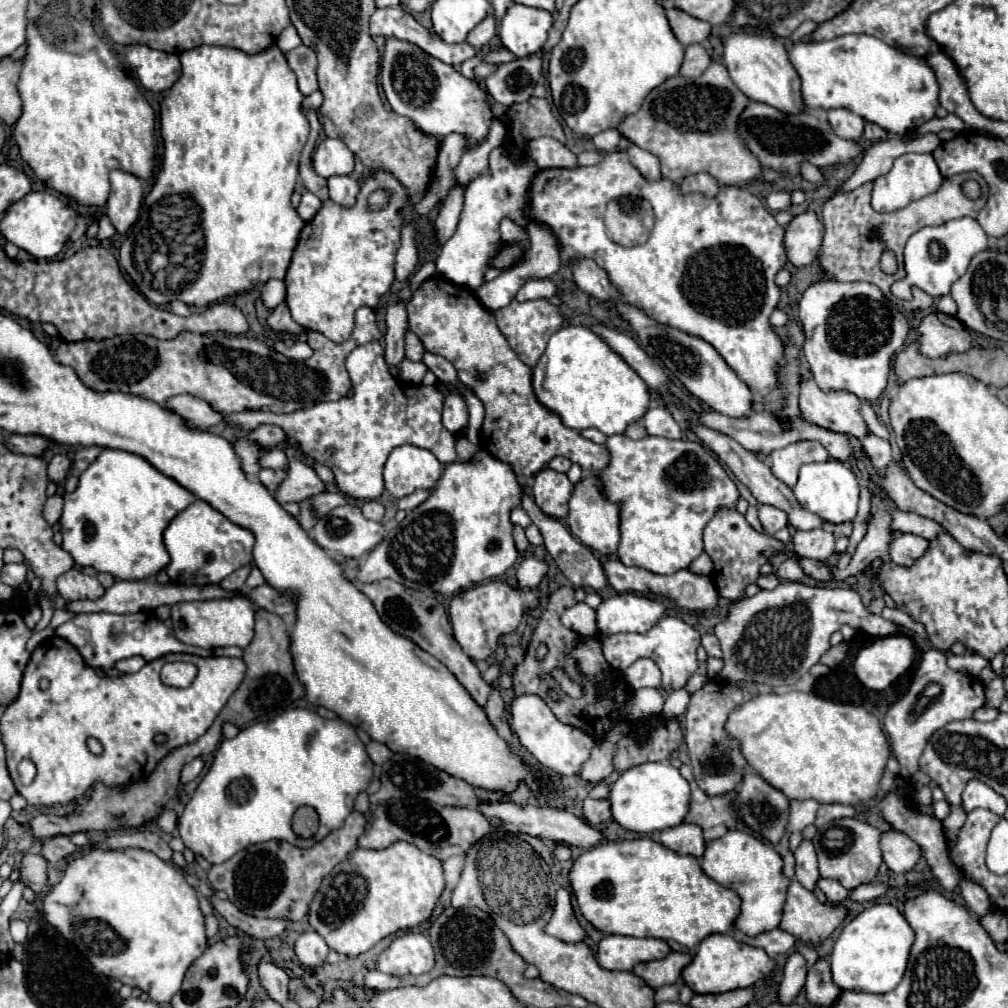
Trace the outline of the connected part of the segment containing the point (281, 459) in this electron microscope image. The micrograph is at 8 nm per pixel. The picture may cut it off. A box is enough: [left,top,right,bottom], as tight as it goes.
[260,447,288,471]

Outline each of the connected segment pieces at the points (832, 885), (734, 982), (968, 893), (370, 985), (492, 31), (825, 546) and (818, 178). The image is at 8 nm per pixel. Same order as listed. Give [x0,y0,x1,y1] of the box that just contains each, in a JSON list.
[[818,879,850,905],[682,933,776,993],[960,879,992,915],[362,971,400,991],[468,15,496,49],[792,527,834,561],[802,163,826,187]]

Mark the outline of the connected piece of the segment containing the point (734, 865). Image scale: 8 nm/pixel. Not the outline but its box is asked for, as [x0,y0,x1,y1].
[702,829,790,937]

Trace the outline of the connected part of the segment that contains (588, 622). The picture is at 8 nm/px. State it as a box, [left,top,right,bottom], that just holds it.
[560,603,596,635]

